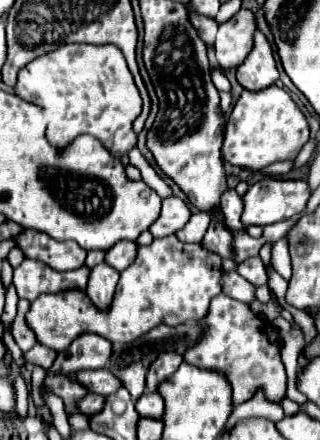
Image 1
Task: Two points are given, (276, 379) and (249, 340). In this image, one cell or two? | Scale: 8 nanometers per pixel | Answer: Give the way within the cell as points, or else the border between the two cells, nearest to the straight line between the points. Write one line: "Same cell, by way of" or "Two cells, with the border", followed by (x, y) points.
Same cell, by way of (264, 362)

